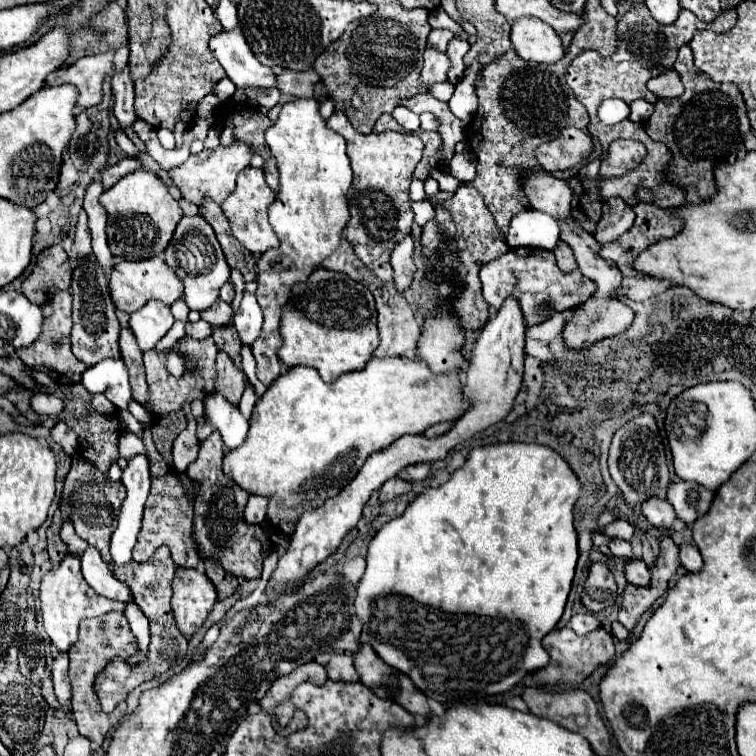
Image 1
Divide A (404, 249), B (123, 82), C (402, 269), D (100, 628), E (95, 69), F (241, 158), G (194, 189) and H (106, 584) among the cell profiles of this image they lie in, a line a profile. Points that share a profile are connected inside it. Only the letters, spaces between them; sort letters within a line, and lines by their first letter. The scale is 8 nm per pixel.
A C
B
D
E
F G
H

